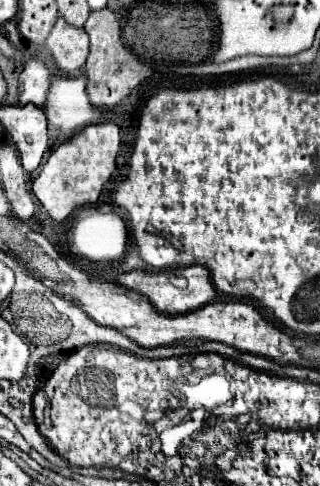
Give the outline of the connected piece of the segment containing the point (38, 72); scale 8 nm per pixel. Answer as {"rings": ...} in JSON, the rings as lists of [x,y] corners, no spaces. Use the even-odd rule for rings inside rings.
{"rings":[[[27,60],[21,74],[19,74],[19,100],[17,104],[29,104],[43,106],[47,98],[47,90],[51,84],[51,76],[47,66],[41,60]]]}

